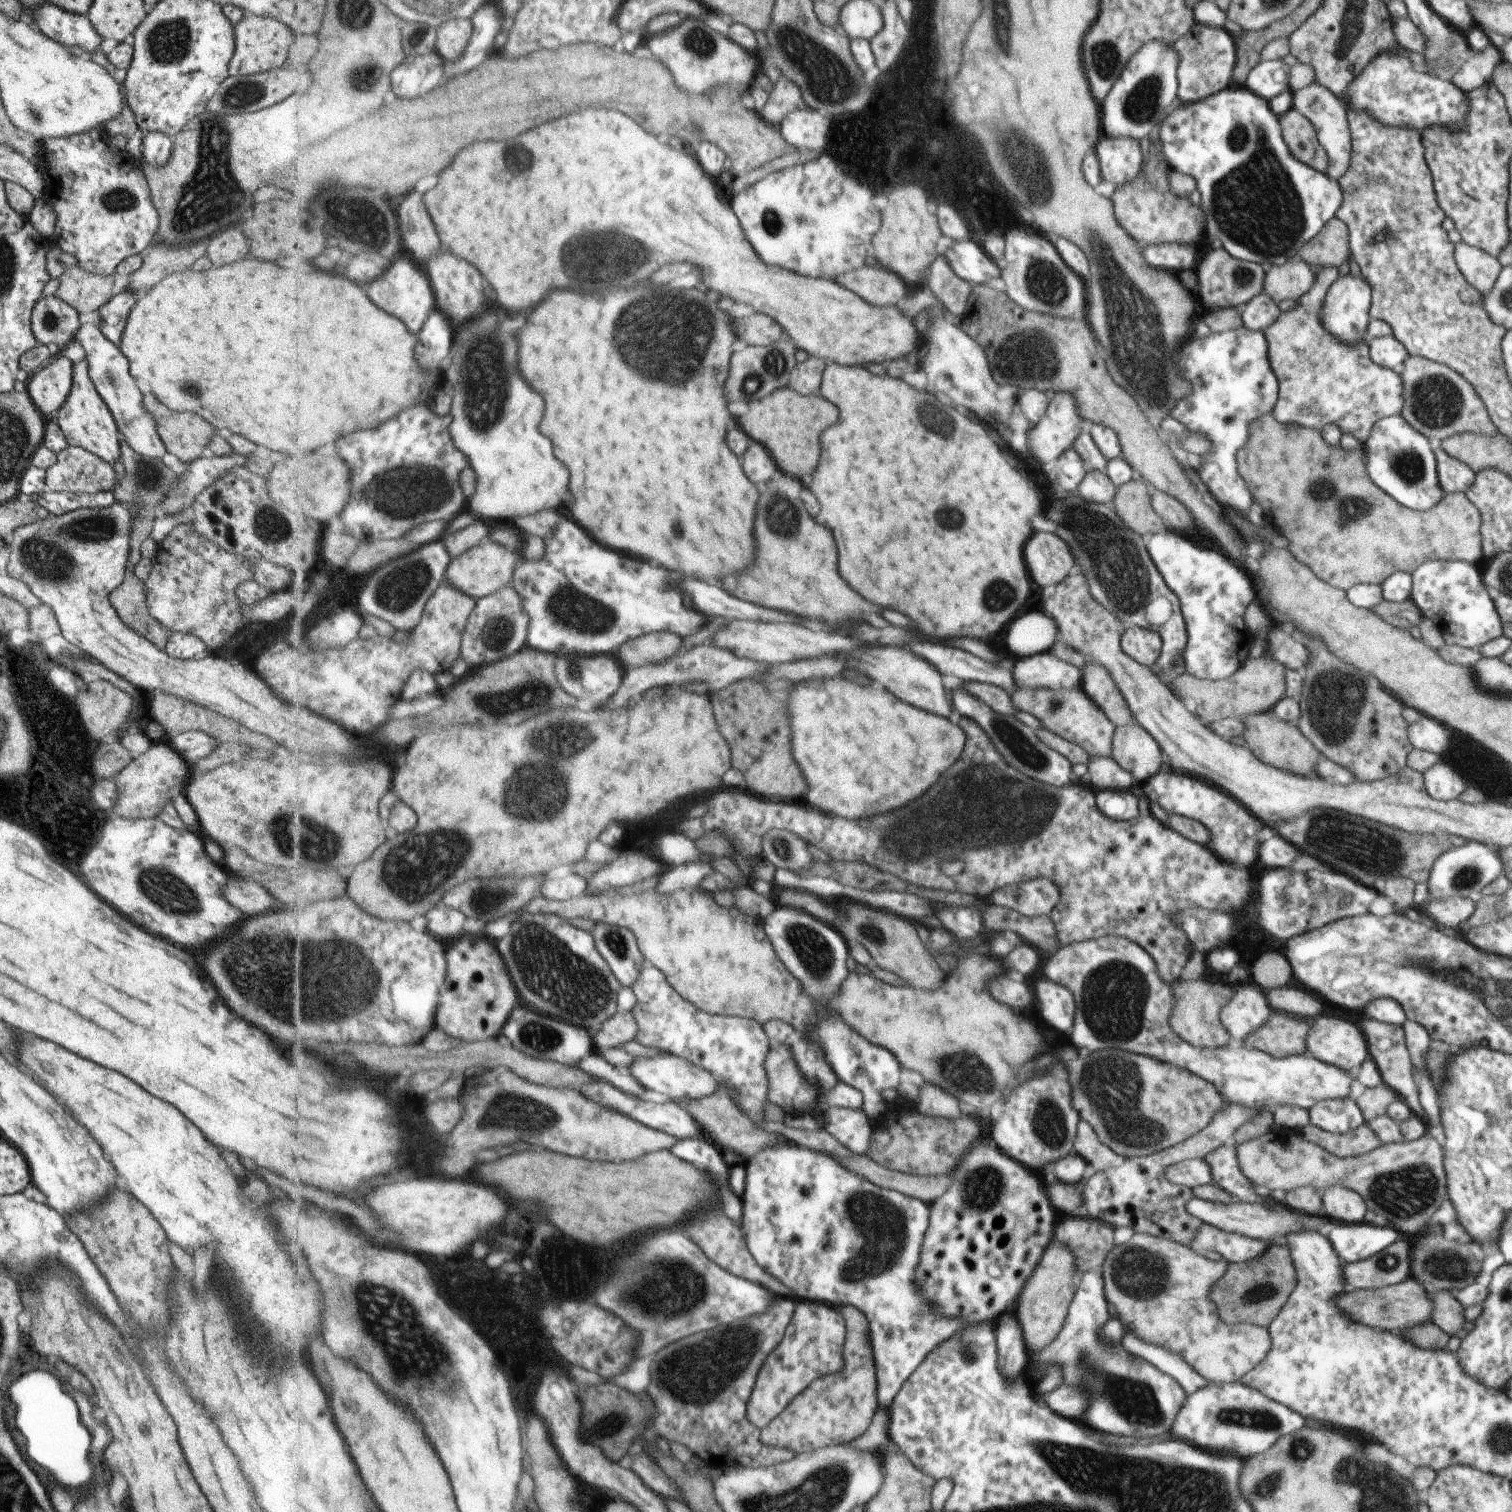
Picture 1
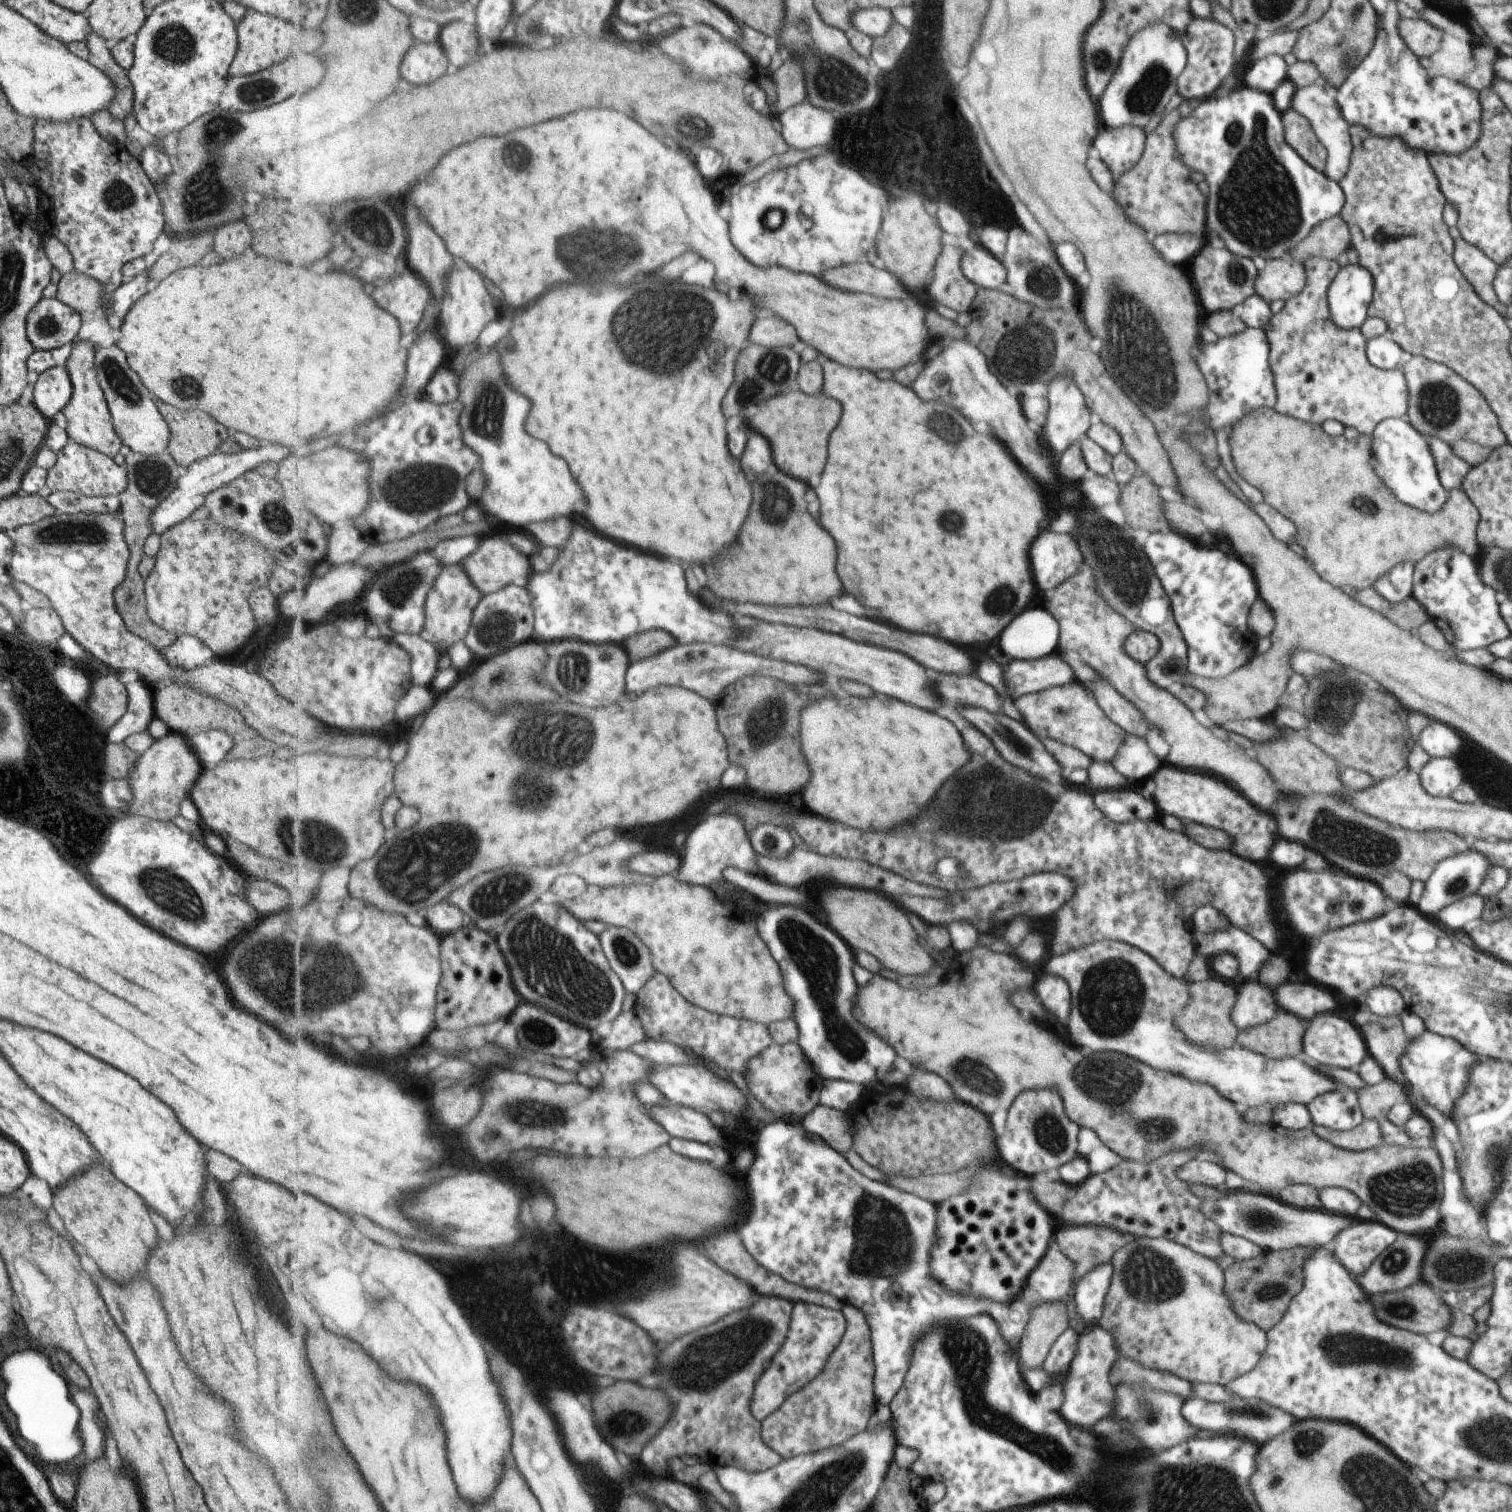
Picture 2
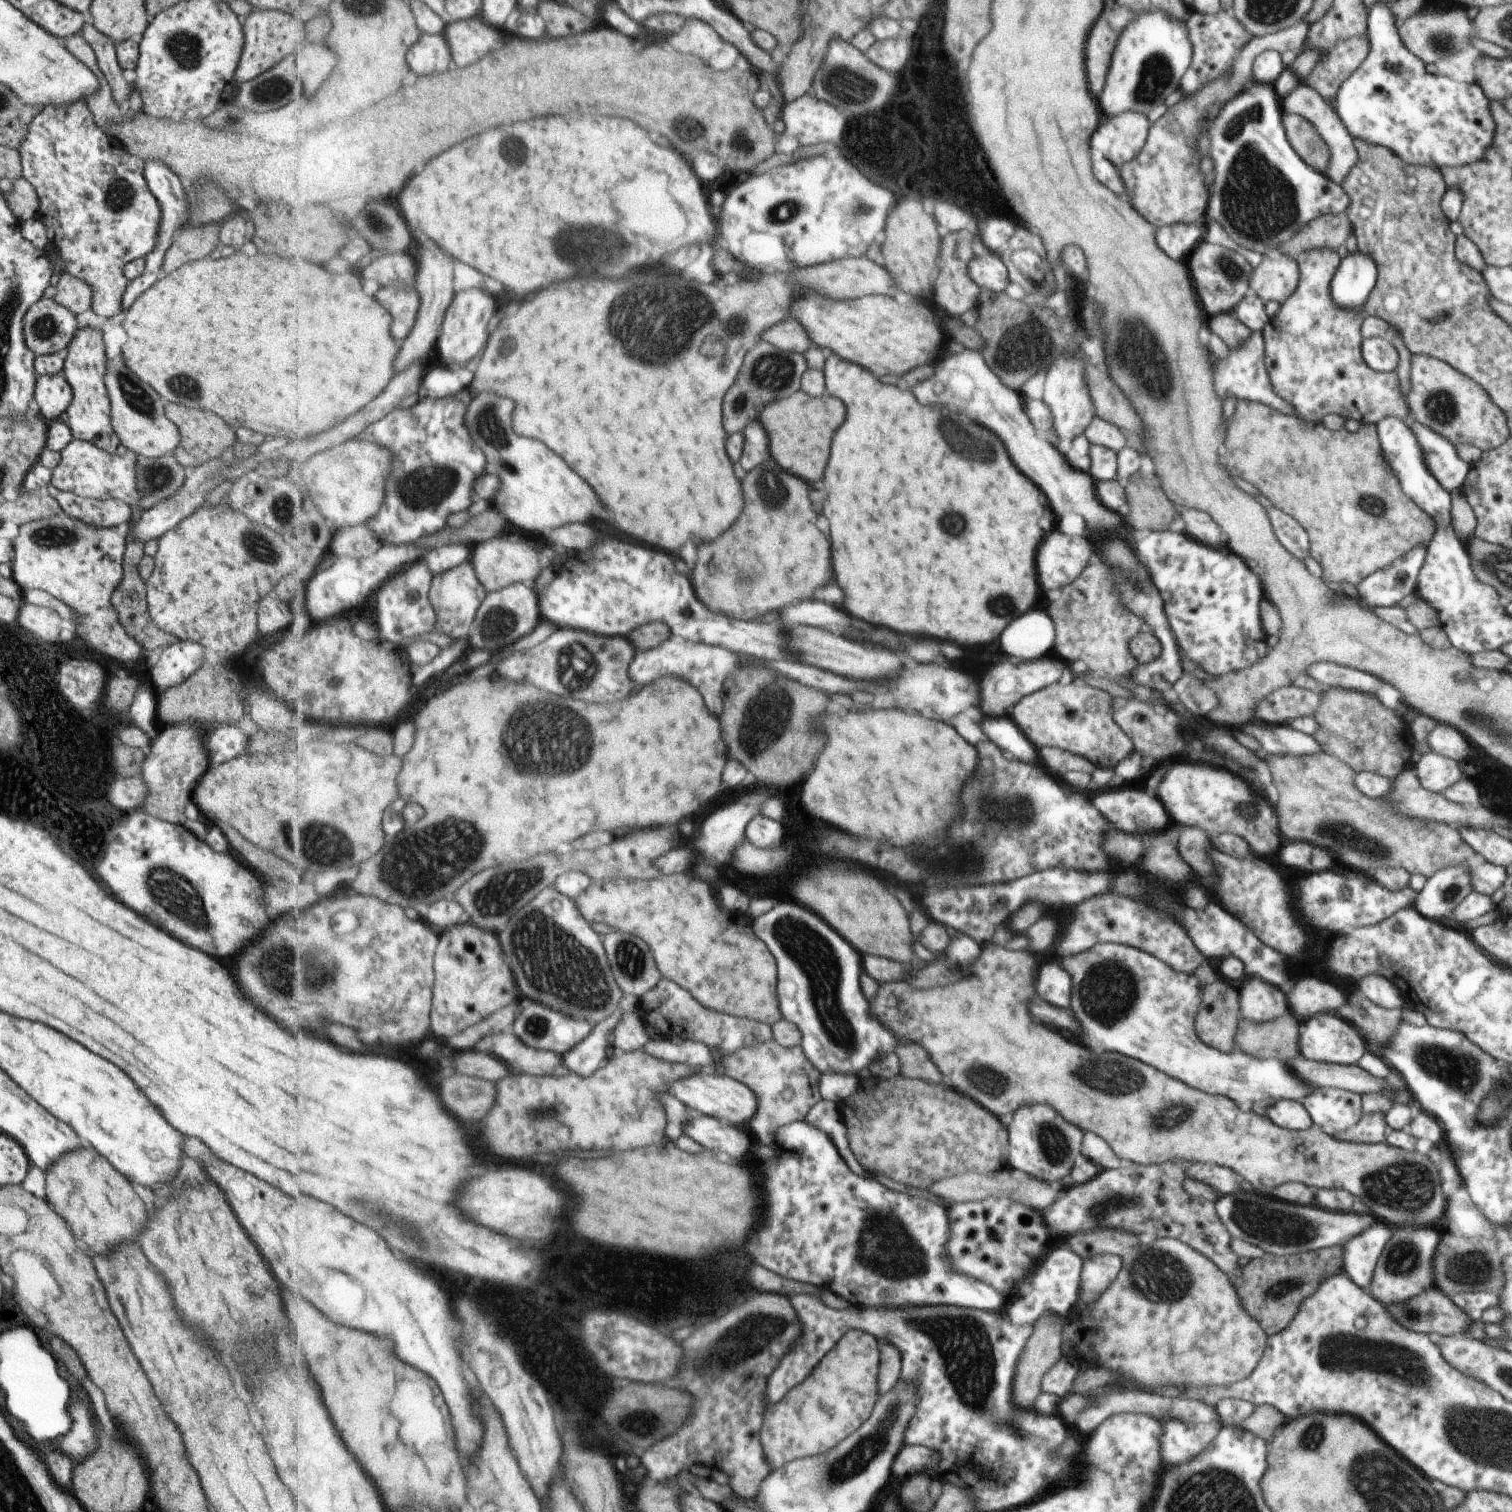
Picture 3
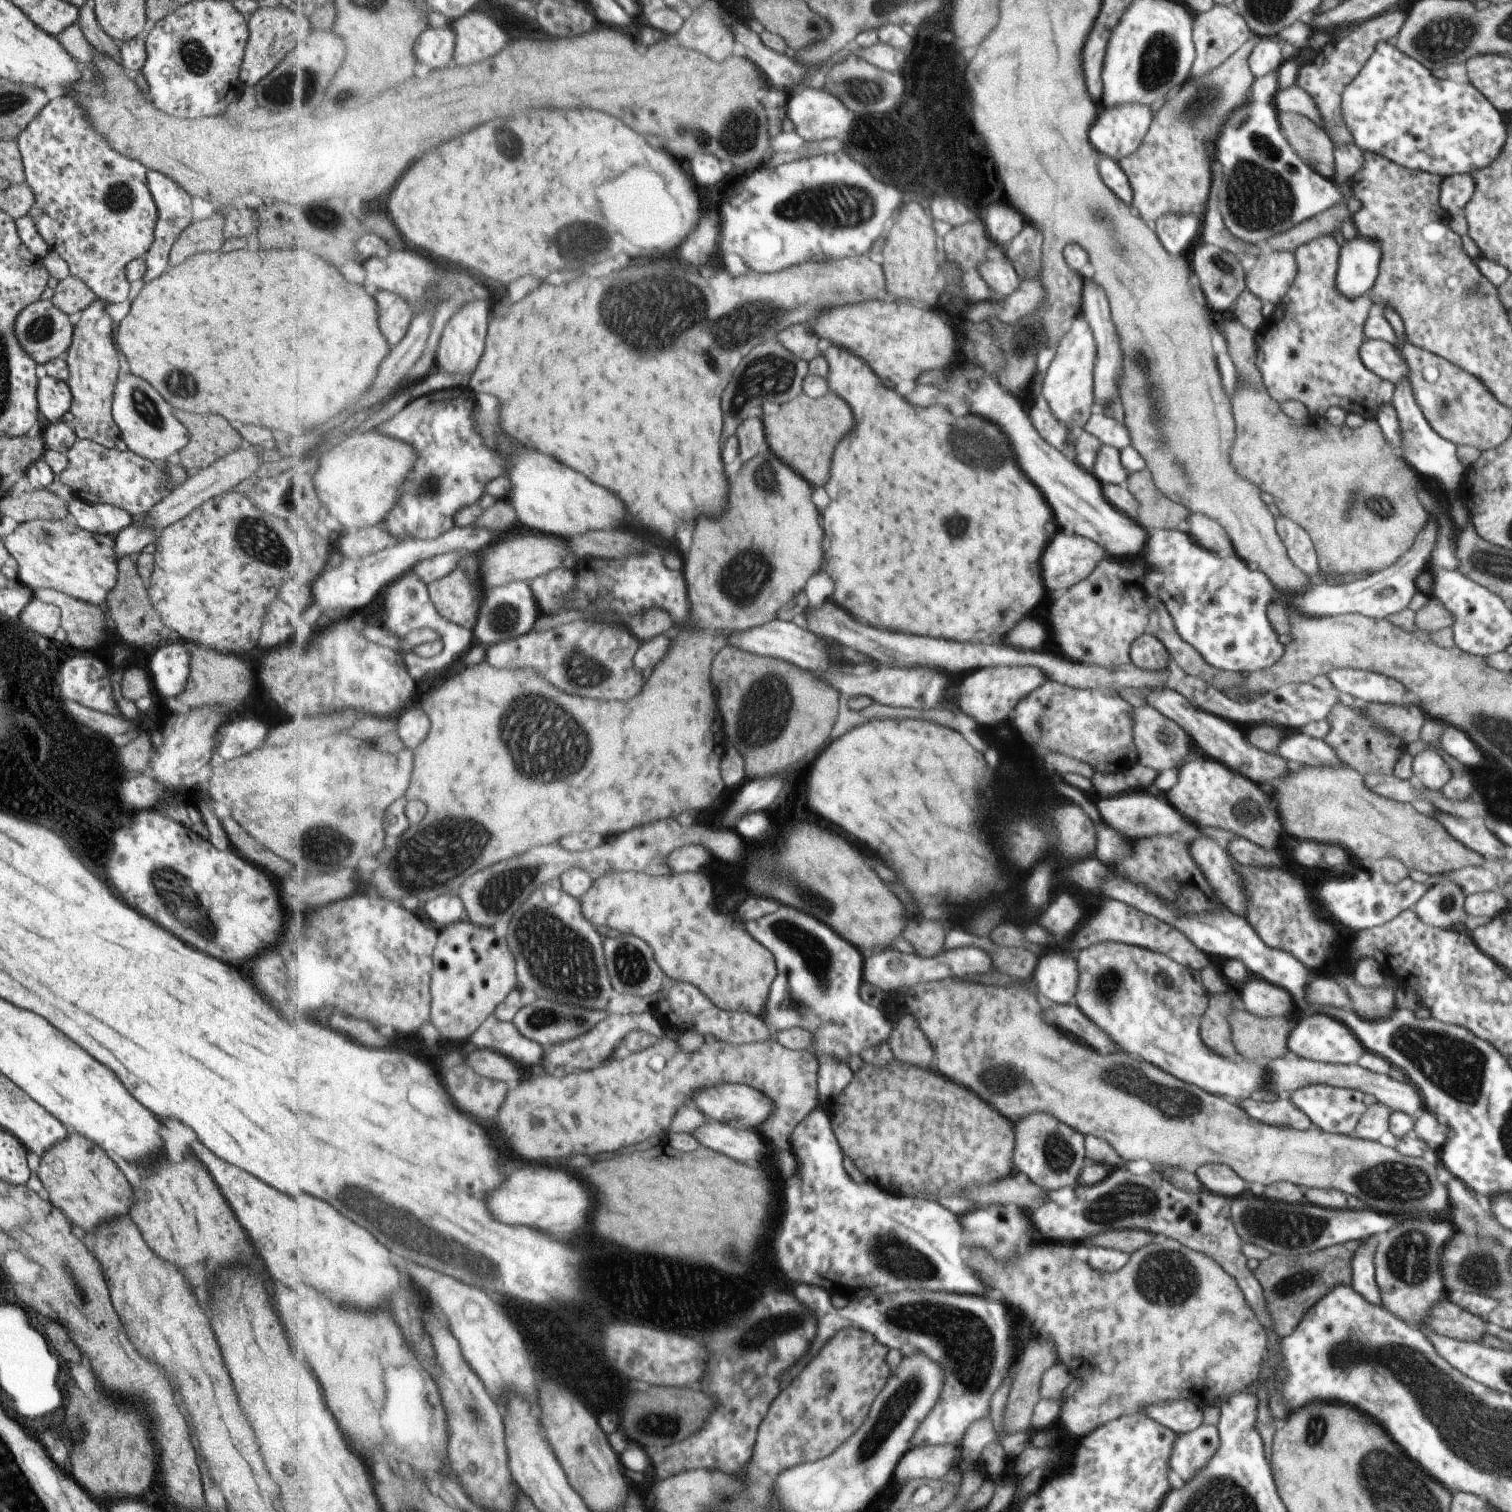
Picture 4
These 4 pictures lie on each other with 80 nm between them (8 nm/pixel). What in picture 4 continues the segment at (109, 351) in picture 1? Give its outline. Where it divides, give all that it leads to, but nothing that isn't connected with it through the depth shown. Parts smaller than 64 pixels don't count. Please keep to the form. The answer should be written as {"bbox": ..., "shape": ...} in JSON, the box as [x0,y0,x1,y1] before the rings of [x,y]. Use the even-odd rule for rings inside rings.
{"bbox":[112,373,188,463],"shape":[[[131,373],[123,380],[118,377],[114,384],[112,417],[126,448],[152,463],[167,461],[188,443],[188,430],[175,418],[173,408],[147,382]]]}

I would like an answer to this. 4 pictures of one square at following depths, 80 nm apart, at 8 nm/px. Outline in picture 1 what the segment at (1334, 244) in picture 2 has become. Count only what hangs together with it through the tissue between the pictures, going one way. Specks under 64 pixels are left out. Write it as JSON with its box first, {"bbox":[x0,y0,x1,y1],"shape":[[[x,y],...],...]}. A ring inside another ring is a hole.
{"bbox":[1296,216,1350,268],"shape":[[[1336,216],[1331,217],[1296,254],[1299,260],[1308,263],[1310,267],[1337,268],[1350,254],[1346,223]]]}

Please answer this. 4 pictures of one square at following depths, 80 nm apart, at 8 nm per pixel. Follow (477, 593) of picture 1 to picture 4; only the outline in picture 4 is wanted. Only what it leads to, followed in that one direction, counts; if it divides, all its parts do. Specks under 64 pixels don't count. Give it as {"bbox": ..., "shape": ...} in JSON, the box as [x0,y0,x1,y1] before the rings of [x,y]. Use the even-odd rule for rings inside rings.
{"bbox":[481,534,571,589],"shape":[[[519,534],[501,539],[491,544],[481,552],[482,556],[482,580],[486,589],[495,589],[508,585],[512,582],[523,581],[530,584],[536,578],[549,574],[552,570],[558,569],[563,564],[565,556],[571,552],[565,546],[562,537],[557,535],[543,534]]]}

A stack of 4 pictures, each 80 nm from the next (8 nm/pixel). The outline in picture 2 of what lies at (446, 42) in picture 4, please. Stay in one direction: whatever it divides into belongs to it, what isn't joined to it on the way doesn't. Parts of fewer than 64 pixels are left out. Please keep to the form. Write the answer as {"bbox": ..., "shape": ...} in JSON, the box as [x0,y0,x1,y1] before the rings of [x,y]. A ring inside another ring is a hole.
{"bbox":[402,40,453,84],"shape":[[[440,40],[421,41],[413,46],[404,58],[402,75],[409,84],[427,84],[439,80],[453,60]]]}

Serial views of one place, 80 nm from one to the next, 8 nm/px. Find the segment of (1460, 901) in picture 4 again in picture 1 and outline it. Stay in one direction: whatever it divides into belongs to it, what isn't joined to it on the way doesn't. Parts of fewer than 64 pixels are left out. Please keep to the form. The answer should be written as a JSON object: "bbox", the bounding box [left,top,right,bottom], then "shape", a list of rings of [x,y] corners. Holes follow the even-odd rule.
{"bbox":[1427,841,1503,901],"shape":[[[1466,841],[1463,846],[1451,849],[1437,857],[1428,877],[1427,901],[1448,899],[1451,897],[1465,897],[1476,901],[1480,897],[1481,889],[1488,885],[1499,873],[1503,872],[1501,859],[1492,845],[1485,845],[1477,841]]]}

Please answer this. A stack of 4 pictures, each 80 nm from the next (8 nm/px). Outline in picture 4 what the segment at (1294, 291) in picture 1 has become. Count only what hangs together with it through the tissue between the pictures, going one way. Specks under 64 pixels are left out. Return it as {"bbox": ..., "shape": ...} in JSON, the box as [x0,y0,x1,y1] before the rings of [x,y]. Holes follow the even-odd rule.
{"bbox":[1245,250,1296,306],"shape":[[[1278,250],[1258,255],[1254,266],[1245,276],[1248,288],[1264,305],[1277,306],[1295,284],[1296,259],[1290,251]]]}

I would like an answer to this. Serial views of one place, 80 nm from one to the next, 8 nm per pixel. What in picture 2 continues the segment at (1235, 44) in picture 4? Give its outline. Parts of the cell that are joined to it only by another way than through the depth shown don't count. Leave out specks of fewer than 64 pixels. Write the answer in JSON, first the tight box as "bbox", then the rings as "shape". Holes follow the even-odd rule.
{"bbox":[1176,17,1233,99],"shape":[[[1193,17],[1182,38],[1187,49],[1187,64],[1176,78],[1178,92],[1183,99],[1210,97],[1233,66],[1233,32],[1215,19]]]}

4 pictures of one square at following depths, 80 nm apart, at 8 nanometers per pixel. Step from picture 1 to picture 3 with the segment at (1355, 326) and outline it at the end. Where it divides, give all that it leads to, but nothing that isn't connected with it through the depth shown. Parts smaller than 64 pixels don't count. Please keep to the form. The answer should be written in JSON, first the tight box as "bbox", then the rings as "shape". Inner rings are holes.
{"bbox":[1331,250,1376,314],"shape":[[[1357,250],[1340,258],[1331,282],[1334,303],[1363,314],[1363,305],[1376,281],[1376,266],[1369,255]]]}

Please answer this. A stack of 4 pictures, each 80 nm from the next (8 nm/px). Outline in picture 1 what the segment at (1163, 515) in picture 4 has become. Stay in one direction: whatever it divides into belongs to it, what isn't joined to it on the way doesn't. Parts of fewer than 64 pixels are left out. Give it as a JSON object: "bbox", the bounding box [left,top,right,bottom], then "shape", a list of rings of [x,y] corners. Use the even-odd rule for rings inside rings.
{"bbox":[1110,479,1165,536],"shape":[[[1130,479],[1116,487],[1110,506],[1129,530],[1140,536],[1152,535],[1161,532],[1165,526],[1153,510],[1150,496],[1148,484]]]}

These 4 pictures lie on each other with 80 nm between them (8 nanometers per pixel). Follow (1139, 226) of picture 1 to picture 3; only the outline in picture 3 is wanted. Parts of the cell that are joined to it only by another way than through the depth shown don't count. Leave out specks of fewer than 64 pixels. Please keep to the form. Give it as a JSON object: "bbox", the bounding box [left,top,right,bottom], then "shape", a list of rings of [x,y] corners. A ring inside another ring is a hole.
{"bbox":[1118,20,1309,229],"shape":[[[1301,20],[1273,34],[1249,36],[1246,43],[1234,54],[1228,71],[1207,81],[1194,93],[1183,95],[1152,122],[1147,140],[1139,154],[1118,170],[1124,184],[1124,198],[1143,218],[1158,227],[1175,223],[1195,223],[1202,229],[1207,194],[1203,176],[1199,174],[1199,153],[1195,144],[1200,136],[1202,123],[1206,120],[1207,108],[1213,104],[1225,105],[1252,84],[1252,62],[1260,52],[1301,52],[1308,28],[1309,24]]]}

